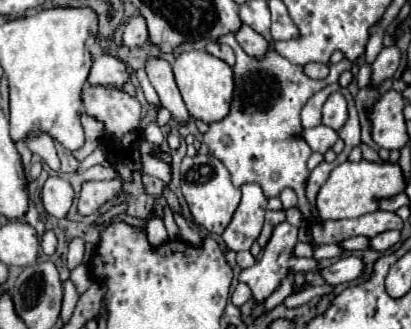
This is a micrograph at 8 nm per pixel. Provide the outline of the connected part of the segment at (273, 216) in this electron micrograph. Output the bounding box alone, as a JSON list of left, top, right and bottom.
[258,211,286,247]

